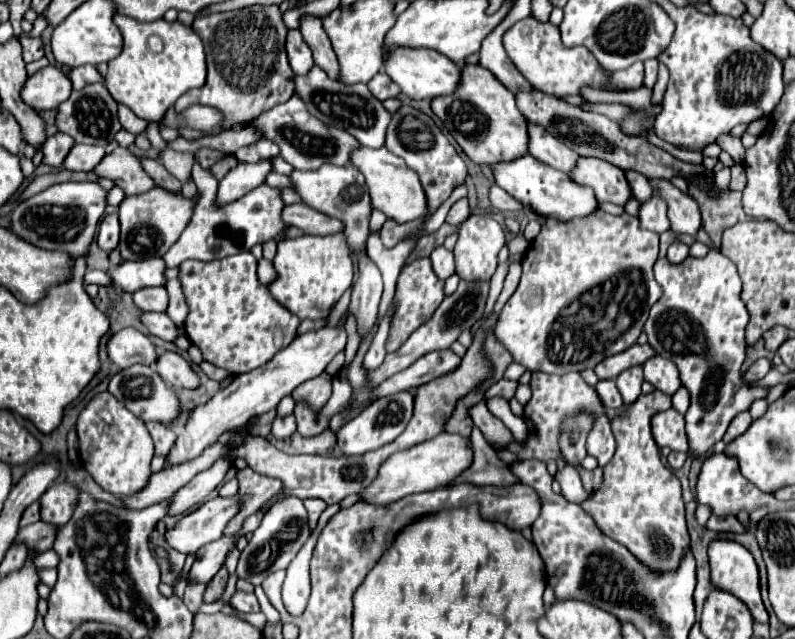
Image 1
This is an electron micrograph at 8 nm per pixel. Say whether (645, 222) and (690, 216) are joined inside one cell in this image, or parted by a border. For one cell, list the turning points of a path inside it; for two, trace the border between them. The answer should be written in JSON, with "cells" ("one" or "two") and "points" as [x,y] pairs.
{"cells":"two","points":[[653,195],[657,195],[657,197],[662,198],[662,200],[666,202],[667,215],[670,221],[671,229]]}

